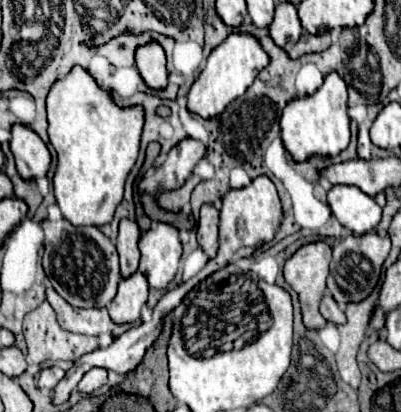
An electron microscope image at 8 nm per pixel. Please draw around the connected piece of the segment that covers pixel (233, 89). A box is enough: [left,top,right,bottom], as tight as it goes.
[187,34,269,120]

